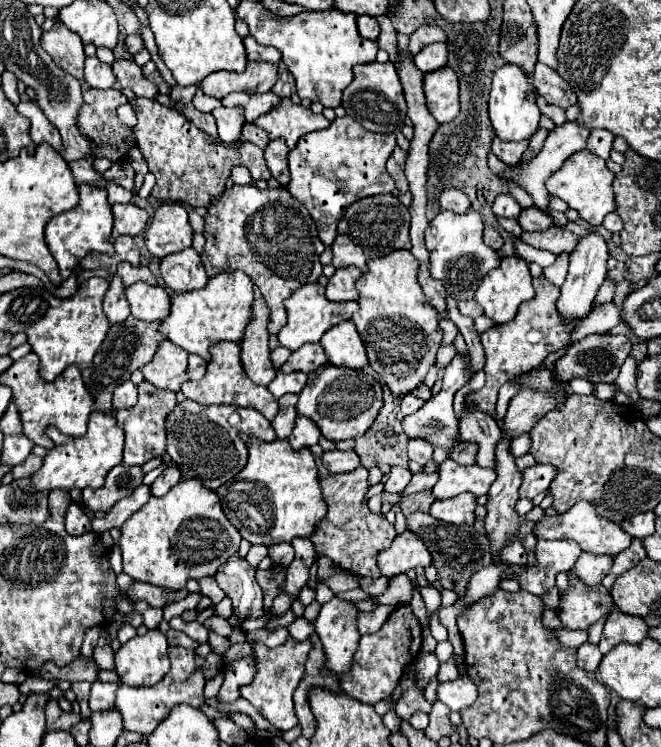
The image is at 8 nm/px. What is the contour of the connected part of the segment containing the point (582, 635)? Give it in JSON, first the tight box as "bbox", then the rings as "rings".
{"bbox":[559,630,589,648],"rings":[[[561,630],[559,632],[561,644],[569,648],[579,648],[583,642],[587,642],[587,638],[589,638],[587,630]]]}

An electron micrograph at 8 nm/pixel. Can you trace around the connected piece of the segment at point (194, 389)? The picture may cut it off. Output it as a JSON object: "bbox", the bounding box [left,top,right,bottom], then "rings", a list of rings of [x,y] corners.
{"bbox":[181,342,277,420],"rings":[[[221,342],[215,344],[211,348],[211,362],[207,366],[205,376],[199,382],[183,382],[181,384],[181,392],[185,398],[195,400],[203,406],[209,404],[231,404],[231,406],[251,406],[255,410],[259,410],[267,420],[273,420],[277,416],[277,400],[273,398],[273,394],[259,384],[253,384],[241,364],[241,356],[239,356],[241,348],[235,342]]]}

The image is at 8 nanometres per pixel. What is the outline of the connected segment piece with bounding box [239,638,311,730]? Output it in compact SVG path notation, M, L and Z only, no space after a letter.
M287 638L287 642L277 646L277 648L253 644L253 650L259 658L257 660L257 674L255 674L251 684L239 688L241 698L249 700L257 708L257 712L265 720L269 720L275 728L291 730L293 726L297 726L297 716L295 716L295 710L293 710L293 692L305 676L305 660L307 660L307 654L311 650L311 642L309 640L297 642L293 638Z

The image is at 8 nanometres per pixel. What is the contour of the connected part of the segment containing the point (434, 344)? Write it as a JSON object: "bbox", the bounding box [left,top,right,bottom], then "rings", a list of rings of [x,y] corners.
{"bbox":[353,250,443,396],"rings":[[[409,250],[377,256],[367,262],[367,272],[355,282],[359,292],[359,312],[353,322],[367,348],[369,364],[379,372],[395,396],[403,396],[417,388],[435,362],[443,332],[439,328],[439,314],[427,304],[417,282],[417,260]]]}

